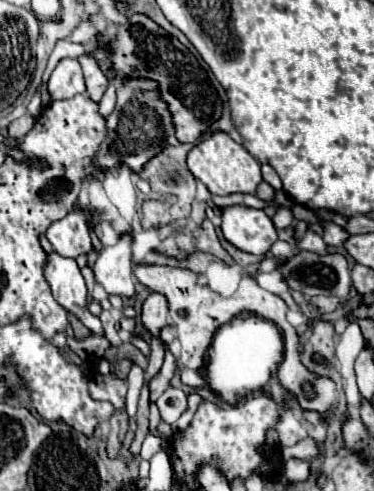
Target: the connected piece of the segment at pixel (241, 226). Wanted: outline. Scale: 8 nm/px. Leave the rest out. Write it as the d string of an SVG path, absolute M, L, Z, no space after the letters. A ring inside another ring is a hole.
M231 206L223 208L221 220L225 240L243 252L263 256L277 242L277 230L265 210Z

